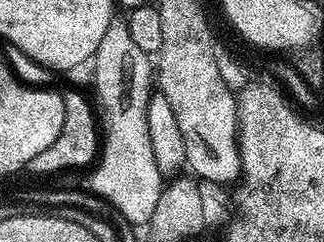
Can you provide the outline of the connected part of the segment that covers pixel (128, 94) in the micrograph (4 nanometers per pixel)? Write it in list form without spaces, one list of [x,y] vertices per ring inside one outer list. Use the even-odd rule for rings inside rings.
[[[115,18],[110,21],[108,30],[104,30],[104,38],[100,38],[92,67],[94,92],[98,95],[97,107],[100,109],[100,128],[104,135],[100,140],[100,159],[90,176],[89,191],[116,206],[116,210],[120,210],[130,224],[146,226],[164,187],[164,177],[160,170],[156,170],[156,158],[152,158],[152,142],[148,142],[151,57],[140,50],[136,42],[132,42],[125,19]]]

